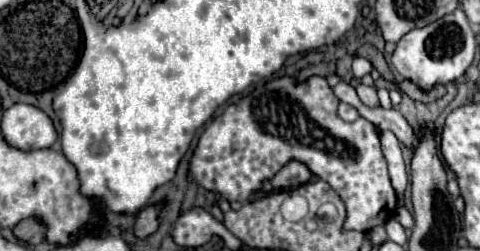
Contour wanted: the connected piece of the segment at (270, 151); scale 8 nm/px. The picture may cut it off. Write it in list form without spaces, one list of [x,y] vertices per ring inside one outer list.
[[[291,76],[271,78],[259,84],[239,102],[229,104],[221,116],[213,118],[207,124],[189,160],[187,178],[191,182],[195,180],[195,184],[223,196],[229,202],[245,202],[253,192],[263,186],[265,180],[271,180],[287,162],[297,160],[305,164],[311,174],[327,180],[327,184],[333,186],[333,190],[341,196],[347,208],[347,218],[343,224],[345,230],[371,230],[393,216],[397,208],[397,196],[389,182],[387,162],[381,152],[377,128],[365,118],[359,118],[357,122],[343,122],[337,116],[337,104],[339,100],[327,84],[327,78],[323,76],[311,76],[305,82],[299,82]]]

